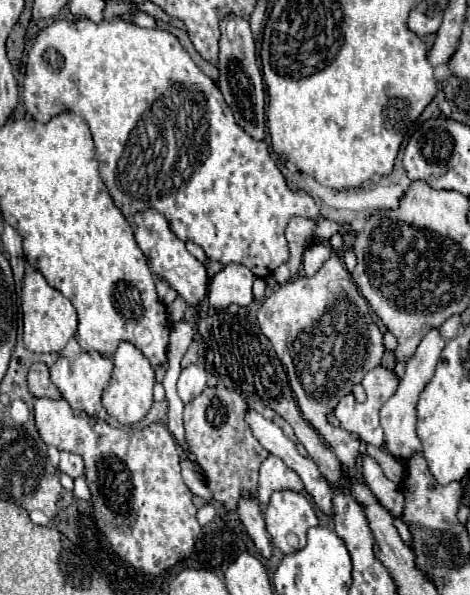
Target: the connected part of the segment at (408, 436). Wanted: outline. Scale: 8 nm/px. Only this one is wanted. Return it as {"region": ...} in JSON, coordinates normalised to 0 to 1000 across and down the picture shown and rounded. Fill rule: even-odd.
{"region":[[[919,553],[911,556],[911,563],[894,573],[885,593],[868,603],[864,610],[864,627],[847,647],[847,657],[813,681],[809,687],[809,711],[813,711],[813,721],[817,721],[817,748],[826,755],[826,761],[843,771],[855,771],[855,775],[872,775],[881,765],[889,765],[898,758],[898,748],[894,748],[894,738],[885,734],[885,697],[881,697],[881,684],[885,684],[885,674],[889,674],[889,664],[894,657],[906,650],[906,644],[919,637],[923,630],[923,620],[928,620],[928,610],[936,603],[936,593],[945,587],[945,570],[932,563],[932,553]]]}

